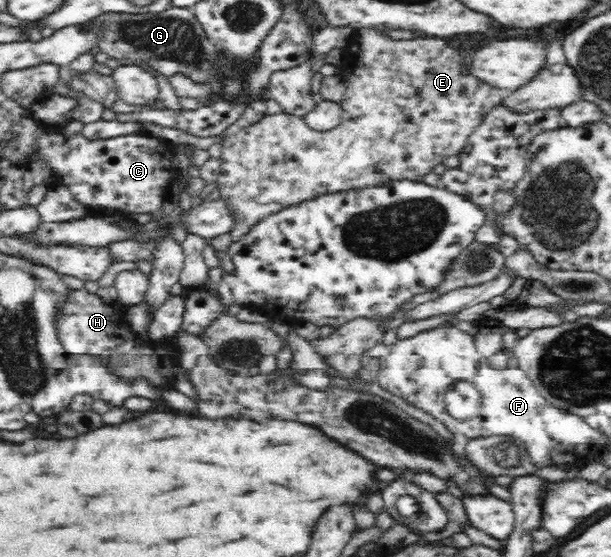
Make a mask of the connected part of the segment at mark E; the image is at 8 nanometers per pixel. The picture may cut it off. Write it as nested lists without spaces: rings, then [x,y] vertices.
[[[360,27],[354,30],[348,42],[352,49],[350,53],[350,84],[345,82],[345,92],[342,101],[339,103],[342,111],[342,122],[339,126],[329,131],[312,130],[303,117],[294,114],[281,112],[278,114],[265,115],[259,122],[251,126],[241,128],[238,132],[225,137],[221,143],[220,173],[217,176],[217,188],[221,197],[232,207],[236,222],[230,230],[232,241],[238,240],[248,229],[262,220],[269,214],[281,211],[285,206],[298,204],[310,197],[321,195],[322,193],[340,192],[348,189],[359,189],[371,187],[374,184],[386,184],[390,180],[421,180],[427,172],[432,171],[434,166],[442,164],[444,158],[456,156],[459,150],[466,144],[468,135],[484,120],[488,112],[493,111],[501,100],[508,96],[511,91],[495,88],[470,72],[464,65],[468,57],[462,56],[458,48],[446,38],[416,38],[416,39],[394,39],[389,35],[389,28],[386,27]]]

